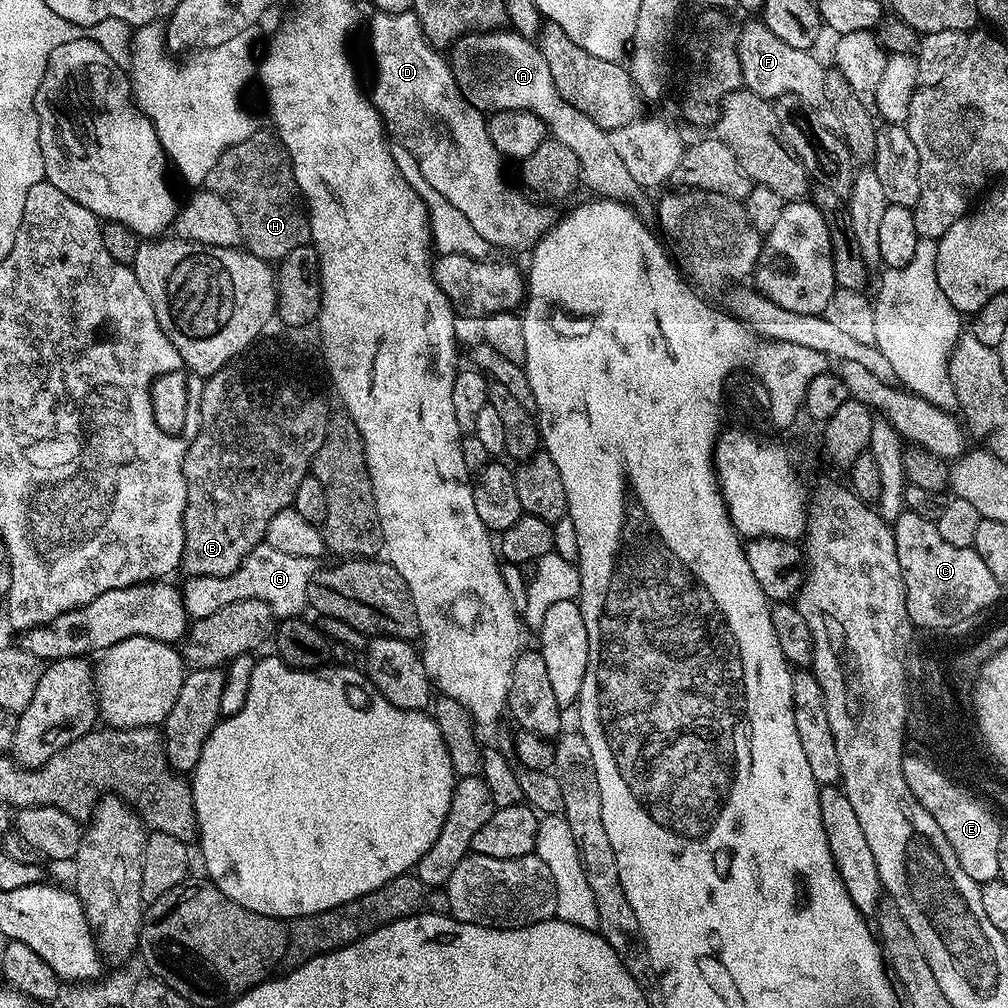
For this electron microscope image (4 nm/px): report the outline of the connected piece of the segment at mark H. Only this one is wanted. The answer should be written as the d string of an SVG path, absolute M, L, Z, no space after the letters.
M257 131L250 138L230 146L222 154L222 158L218 158L217 168L210 170L206 184L211 191L218 192L220 197L228 201L230 210L234 210L234 218L238 218L243 247L258 258L279 262L286 254L290 254L290 250L298 250L303 244L309 243L312 231L308 225L307 207L295 183L289 182L285 176L292 167L292 159L288 157L288 151L279 139L271 131L268 132Z

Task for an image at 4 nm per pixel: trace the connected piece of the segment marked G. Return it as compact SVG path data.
M267 542L259 544L234 570L225 576L193 576L182 584L184 608L192 620L210 618L214 610L230 606L239 600L261 600L270 606L273 617L287 618L300 616L303 608L309 607L308 587L310 578L315 574L318 561L314 558L298 558L294 554L282 554Z

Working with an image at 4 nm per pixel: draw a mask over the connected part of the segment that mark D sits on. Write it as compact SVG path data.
M377 11L372 25L368 28L368 44L372 47L372 64L376 67L376 77L372 80L370 99L376 113L384 121L387 135L397 140L416 159L416 168L427 187L447 207L458 210L472 226L486 238L493 249L531 249L556 223L558 212L552 208L530 204L519 187L511 188L504 181L504 168L500 151L490 142L488 121L485 113L460 95L460 87L452 77L449 61L439 56L437 49L424 37L422 26L415 11Z

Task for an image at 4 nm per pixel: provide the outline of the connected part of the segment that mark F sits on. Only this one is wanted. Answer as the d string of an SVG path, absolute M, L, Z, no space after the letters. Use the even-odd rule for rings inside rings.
M756 20L739 29L737 52L740 56L741 81L747 91L769 102L778 97L796 96L823 128L839 131L837 114L826 98L825 65L822 66L809 49L787 45L771 33L762 20Z

